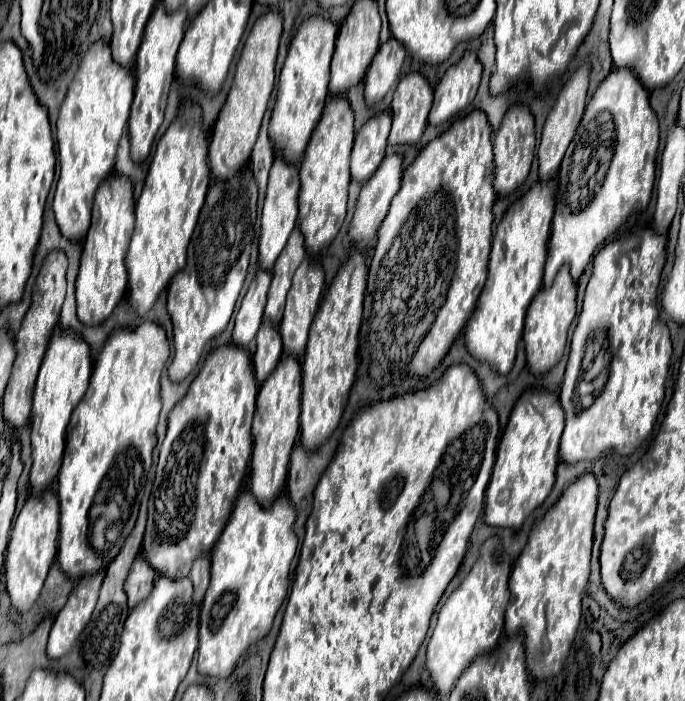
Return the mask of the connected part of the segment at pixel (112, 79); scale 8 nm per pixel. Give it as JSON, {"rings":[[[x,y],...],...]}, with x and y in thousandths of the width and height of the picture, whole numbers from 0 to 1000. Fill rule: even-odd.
{"rings":[[[142,60],[121,80],[115,103],[101,120],[95,146],[83,168],[83,208],[89,251],[77,285],[77,302],[89,334],[98,342],[121,342],[133,320],[133,297],[139,271],[165,248],[171,208],[188,171],[188,154],[194,146],[197,111],[191,100],[174,94],[162,83],[162,68],[153,60]]]}

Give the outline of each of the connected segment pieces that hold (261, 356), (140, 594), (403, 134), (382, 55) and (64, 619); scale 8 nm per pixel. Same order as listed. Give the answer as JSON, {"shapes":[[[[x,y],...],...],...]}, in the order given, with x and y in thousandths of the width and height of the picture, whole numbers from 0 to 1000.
{"shapes":[[[[384,459],[378,474],[375,474],[375,502],[369,508],[369,522],[372,522],[372,536],[375,545],[384,548],[387,539],[399,531],[404,522],[413,499],[410,499],[410,476],[404,465],[396,465],[396,459]]],[[[203,793],[194,802],[185,830],[182,830],[182,845],[188,850],[188,867],[197,867],[203,859],[209,859],[220,847],[223,830],[226,830],[226,813],[220,813],[220,807],[215,807],[215,799]]],[[[600,103],[588,108],[577,126],[571,146],[574,183],[568,191],[571,205],[609,205],[623,180],[632,128],[618,106]]],[[[571,54],[565,63],[556,63],[547,77],[536,111],[533,111],[533,143],[539,151],[547,151],[582,114],[582,103],[591,86],[591,68],[585,60]]],[[[136,819],[133,825],[118,825],[112,836],[107,839],[98,862],[83,876],[80,890],[72,904],[69,919],[69,936],[72,939],[89,939],[95,936],[107,919],[112,916],[115,904],[127,893],[133,873],[139,867],[139,856],[145,850],[145,839],[150,830],[150,819]]]]}

